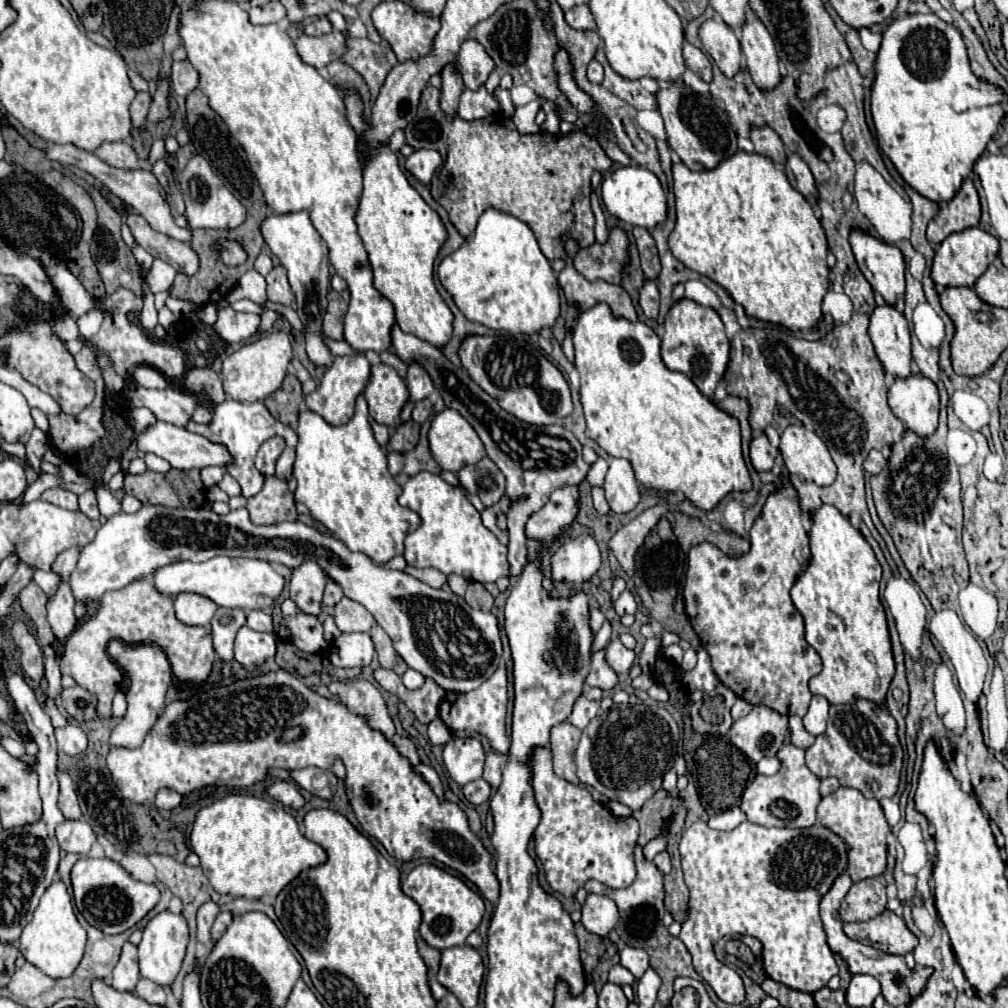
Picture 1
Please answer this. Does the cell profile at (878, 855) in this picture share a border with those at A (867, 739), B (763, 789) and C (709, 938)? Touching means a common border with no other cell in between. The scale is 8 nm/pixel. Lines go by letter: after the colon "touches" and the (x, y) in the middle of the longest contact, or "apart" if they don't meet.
A: touches (859, 791)
B: touches (816, 809)
C: touches (840, 838)

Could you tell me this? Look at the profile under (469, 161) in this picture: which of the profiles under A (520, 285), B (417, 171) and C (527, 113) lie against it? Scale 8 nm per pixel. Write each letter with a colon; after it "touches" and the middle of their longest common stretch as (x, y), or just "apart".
A: touches (516, 218)
B: touches (439, 166)
C: touches (520, 132)

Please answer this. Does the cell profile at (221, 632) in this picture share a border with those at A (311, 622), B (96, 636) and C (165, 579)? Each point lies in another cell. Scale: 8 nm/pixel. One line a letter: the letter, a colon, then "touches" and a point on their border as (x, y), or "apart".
A: apart
B: touches (212, 642)
C: touches (233, 607)

